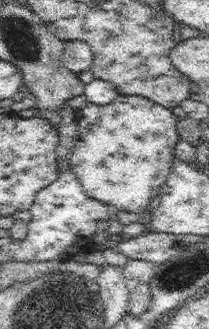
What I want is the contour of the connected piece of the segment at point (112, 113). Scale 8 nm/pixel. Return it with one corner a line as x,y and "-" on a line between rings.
118,95
105,105
86,102
78,110
78,134
68,162
83,191
90,198
113,204
120,211
146,216
150,200
158,196
161,188
165,188
170,166
174,162
174,146
181,138
176,129
178,118
172,109
140,95

